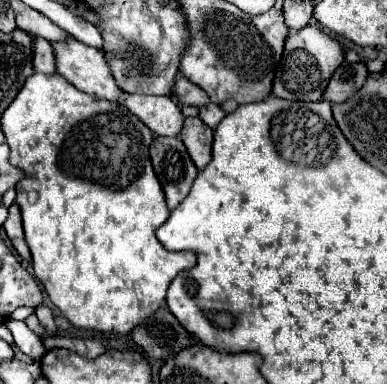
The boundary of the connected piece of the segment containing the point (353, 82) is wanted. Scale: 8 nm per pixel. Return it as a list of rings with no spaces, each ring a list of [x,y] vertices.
[[[348,61],[342,63],[332,75],[324,91],[324,99],[328,99],[330,103],[342,103],[364,85],[366,77],[368,77],[368,69],[364,63],[348,63]]]

